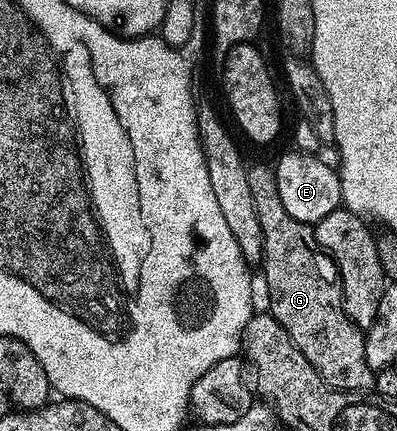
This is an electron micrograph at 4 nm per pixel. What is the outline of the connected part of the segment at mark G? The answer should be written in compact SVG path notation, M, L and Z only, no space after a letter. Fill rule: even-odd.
M249 165L248 179L254 200L254 212L258 212L258 224L262 226L262 267L264 266L264 282L268 285L267 309L274 316L274 320L278 320L278 324L286 328L298 352L302 352L302 356L306 356L306 360L314 364L314 368L320 373L322 380L326 380L328 386L333 386L335 390L371 391L374 386L374 372L366 364L365 331L359 330L346 316L340 274L332 263L332 257L320 249L316 231L309 223L294 220L294 216L286 212L282 205L282 196L278 196L276 171L271 165Z

